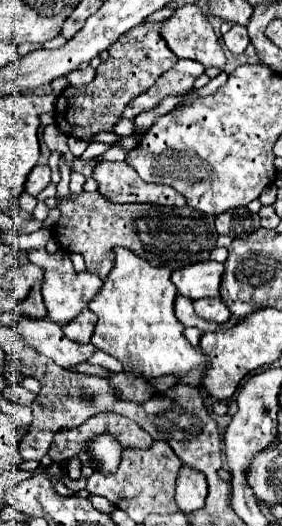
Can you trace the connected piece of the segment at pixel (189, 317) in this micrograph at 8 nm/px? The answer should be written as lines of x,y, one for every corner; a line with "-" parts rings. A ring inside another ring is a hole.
177,295
177,299
175,299
175,315
177,315
177,319
179,319
185,327
197,327
197,329
201,329
203,333
207,333
207,331
219,331
219,329
221,329
221,325
217,325
217,323
199,319
199,317
195,315
195,311
193,311
193,301
187,299
187,297
183,297
183,295

